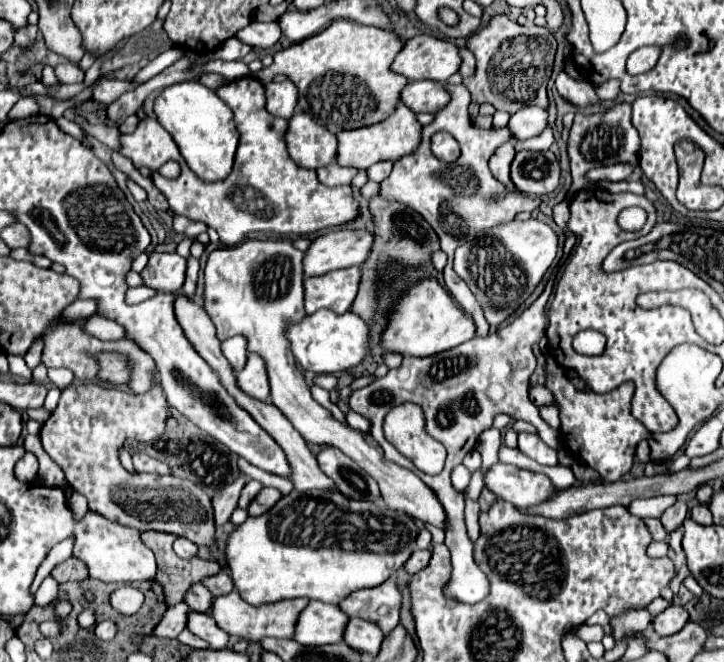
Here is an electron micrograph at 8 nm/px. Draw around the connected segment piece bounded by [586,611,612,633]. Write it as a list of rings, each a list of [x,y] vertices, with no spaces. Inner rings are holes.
[[[596,611],[590,619],[586,619],[586,623],[588,625],[594,625],[594,623],[598,623],[598,625],[602,625],[604,627],[604,631],[606,633],[612,633],[612,625],[610,625],[610,617],[604,613],[604,611]]]

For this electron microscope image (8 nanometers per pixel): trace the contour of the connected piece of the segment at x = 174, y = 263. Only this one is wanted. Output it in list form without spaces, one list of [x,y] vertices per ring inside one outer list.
[[[150,253],[150,261],[140,273],[146,287],[160,293],[176,293],[186,277],[186,259],[178,253]]]

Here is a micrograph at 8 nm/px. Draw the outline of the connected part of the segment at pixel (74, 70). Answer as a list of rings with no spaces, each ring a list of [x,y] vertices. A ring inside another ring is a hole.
[[[74,63],[56,65],[56,73],[62,83],[82,83],[84,81],[84,71]]]

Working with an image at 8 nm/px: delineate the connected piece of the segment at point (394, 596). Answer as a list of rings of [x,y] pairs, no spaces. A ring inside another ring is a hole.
[[[388,579],[382,587],[356,591],[354,595],[346,597],[340,603],[342,611],[350,617],[362,617],[374,621],[386,631],[386,635],[400,623],[400,607],[402,607],[402,593],[396,585],[396,579]]]

